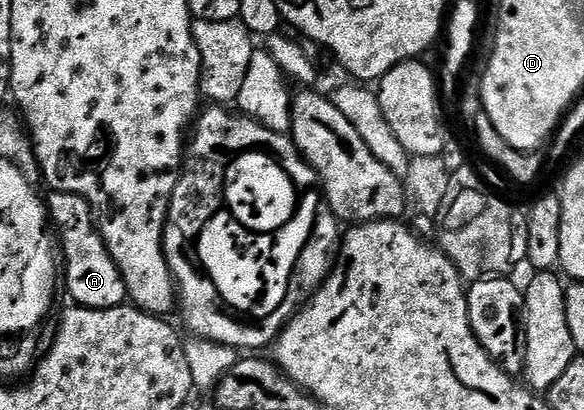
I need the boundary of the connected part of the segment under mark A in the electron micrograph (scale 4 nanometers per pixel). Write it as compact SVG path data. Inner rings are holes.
M51 190L49 194L49 222L60 240L61 258L64 260L64 287L67 292L70 290L70 295L74 298L71 300L79 307L91 307L92 309L123 306L127 302L128 296L122 280L122 273L106 248L106 243L102 240L102 234L98 232L98 226L94 223L94 214L88 201L71 191Z

